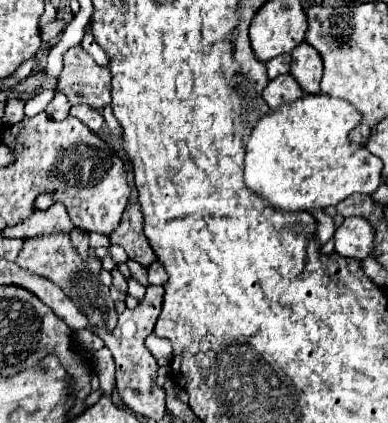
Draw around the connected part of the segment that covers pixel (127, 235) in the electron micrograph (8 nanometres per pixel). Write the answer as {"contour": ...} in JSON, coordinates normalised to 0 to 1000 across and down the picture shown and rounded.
{"contour":[[[358,480],[327,485],[312,532],[281,556],[281,565],[286,574],[312,579],[327,593],[332,612],[348,612],[369,631],[384,631],[405,612],[379,560],[369,556],[369,508],[358,494]]]}

